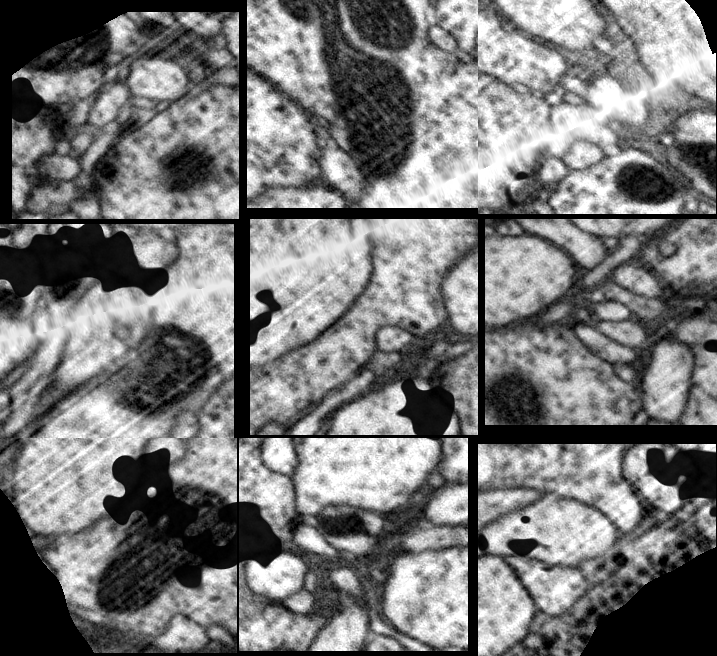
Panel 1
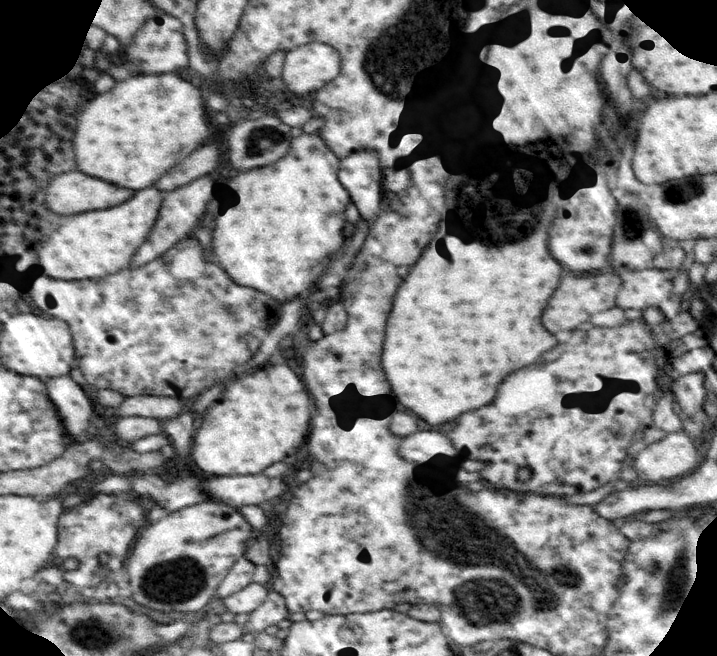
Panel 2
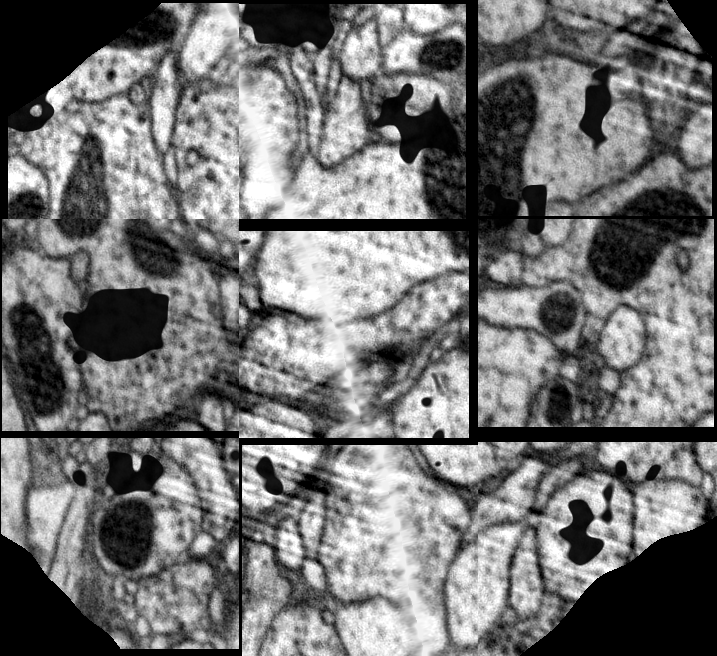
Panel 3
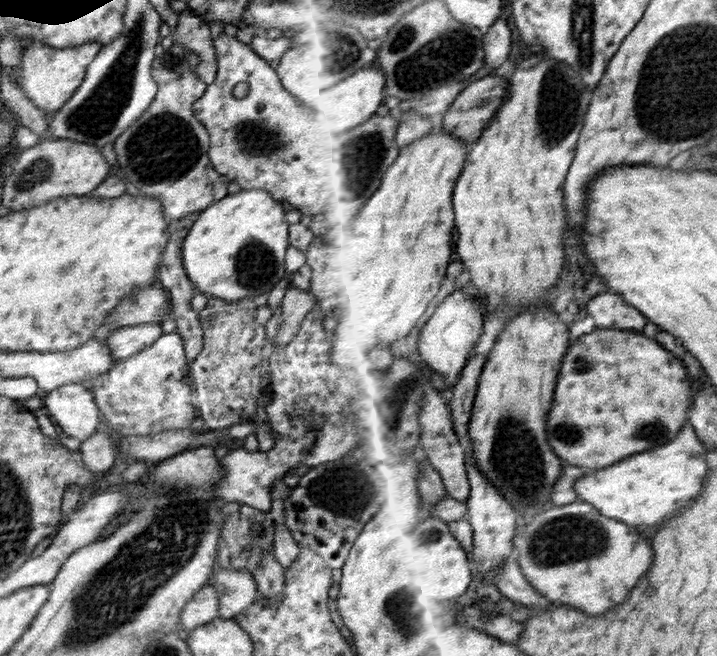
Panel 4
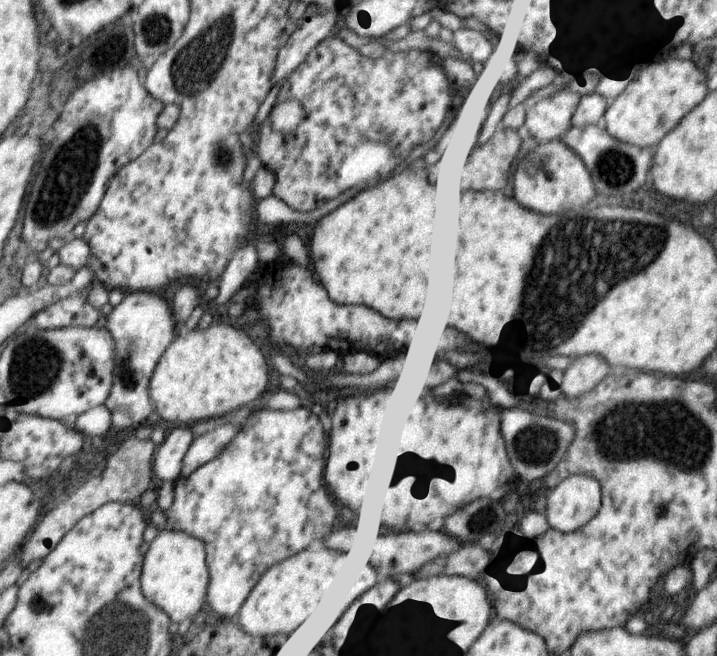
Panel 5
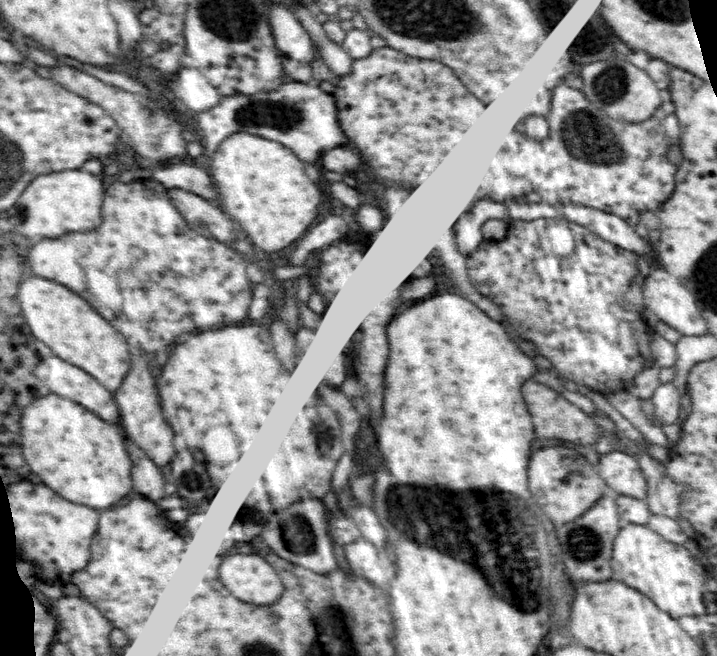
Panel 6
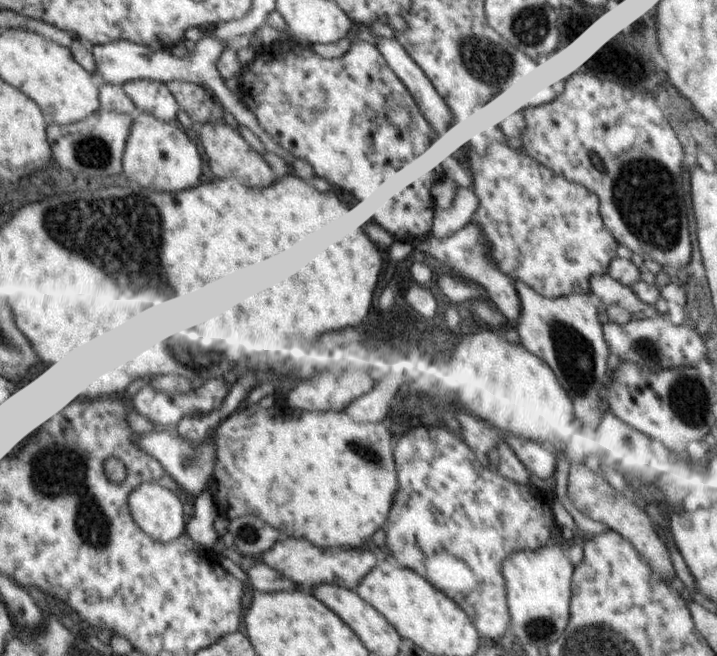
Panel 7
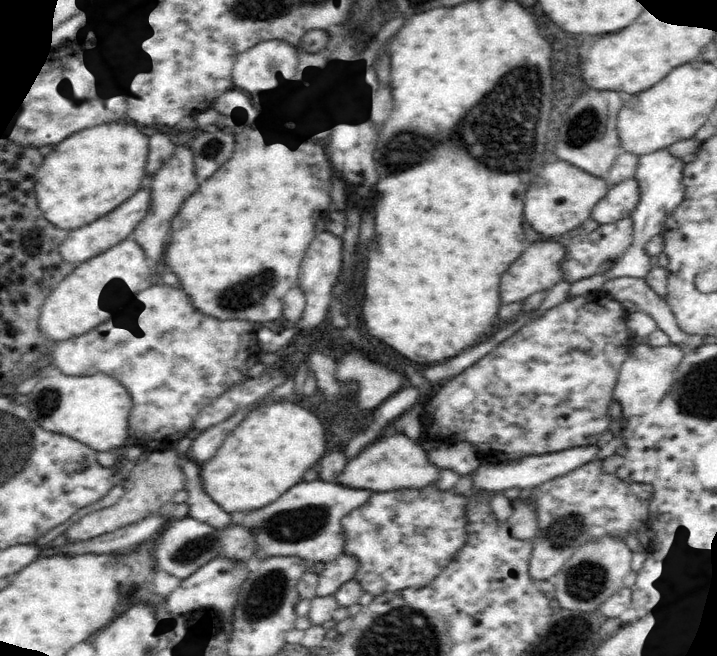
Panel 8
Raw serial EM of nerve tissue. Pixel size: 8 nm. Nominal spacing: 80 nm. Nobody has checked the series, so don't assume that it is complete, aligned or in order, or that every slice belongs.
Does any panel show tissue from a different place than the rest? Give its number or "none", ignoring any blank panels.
4

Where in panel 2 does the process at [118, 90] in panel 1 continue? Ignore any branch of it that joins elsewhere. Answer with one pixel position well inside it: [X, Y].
[690, 396]

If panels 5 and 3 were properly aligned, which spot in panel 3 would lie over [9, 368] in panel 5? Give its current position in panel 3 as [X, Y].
[108, 556]

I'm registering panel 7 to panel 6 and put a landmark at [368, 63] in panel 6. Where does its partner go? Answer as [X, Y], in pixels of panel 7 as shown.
[608, 262]

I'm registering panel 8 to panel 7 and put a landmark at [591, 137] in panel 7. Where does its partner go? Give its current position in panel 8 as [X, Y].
[481, 608]

